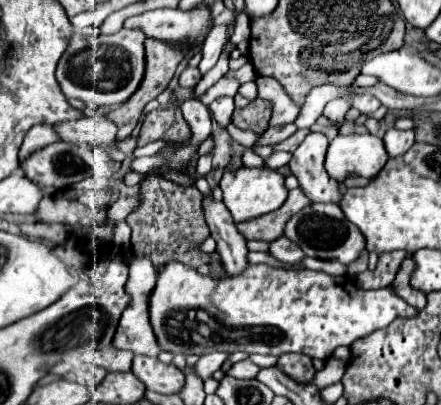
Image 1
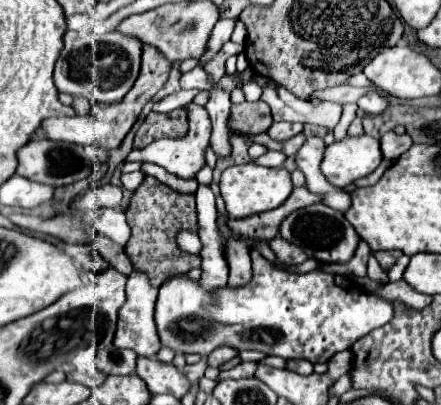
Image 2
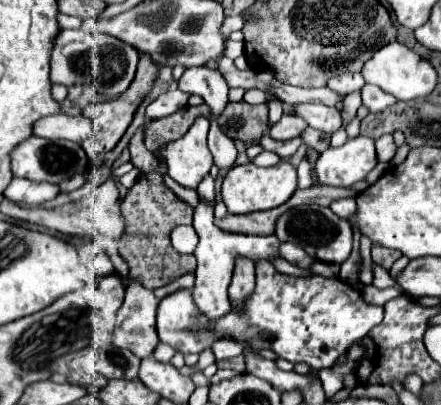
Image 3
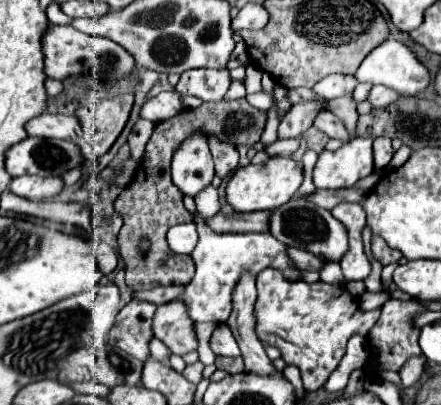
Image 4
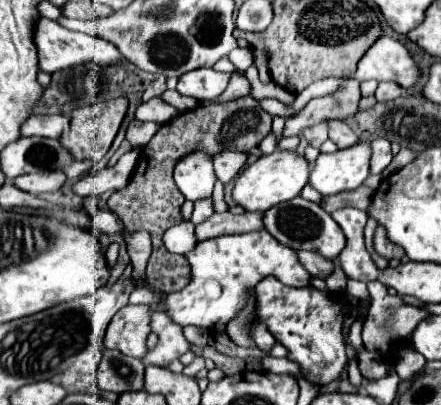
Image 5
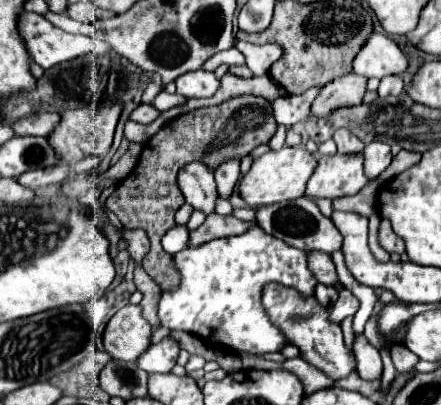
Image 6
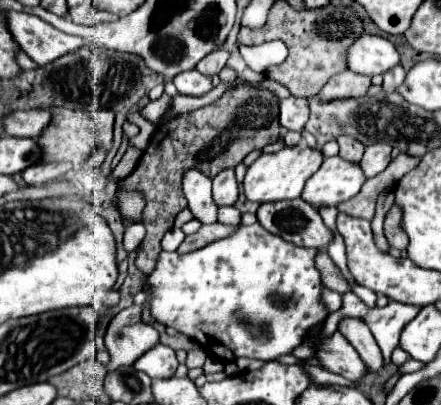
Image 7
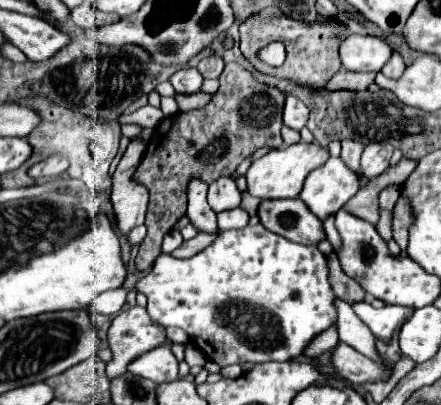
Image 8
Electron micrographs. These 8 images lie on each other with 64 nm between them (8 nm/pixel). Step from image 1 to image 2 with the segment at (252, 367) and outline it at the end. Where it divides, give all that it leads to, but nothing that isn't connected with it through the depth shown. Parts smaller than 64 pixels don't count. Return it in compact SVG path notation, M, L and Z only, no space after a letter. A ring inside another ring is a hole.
M242 362L240 366L236 366L232 370L222 370L216 380L220 382L224 378L250 378L250 376L254 376L254 370L256 370L254 362Z

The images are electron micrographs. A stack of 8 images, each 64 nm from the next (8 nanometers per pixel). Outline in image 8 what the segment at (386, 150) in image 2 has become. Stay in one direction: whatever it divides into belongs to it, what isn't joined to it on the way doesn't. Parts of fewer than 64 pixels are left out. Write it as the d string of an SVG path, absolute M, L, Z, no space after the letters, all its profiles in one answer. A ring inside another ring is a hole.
M368 144L362 152L362 174L364 176L380 176L390 162L394 148L390 144Z

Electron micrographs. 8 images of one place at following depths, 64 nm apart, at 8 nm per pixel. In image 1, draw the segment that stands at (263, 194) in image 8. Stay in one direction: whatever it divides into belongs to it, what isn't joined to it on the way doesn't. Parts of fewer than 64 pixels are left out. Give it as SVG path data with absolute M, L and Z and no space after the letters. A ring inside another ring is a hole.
M242 166L236 172L226 170L222 180L220 180L220 190L224 194L224 204L230 210L236 224L278 210L288 196L288 188L284 186L284 176L276 170L270 170L270 168L246 168L246 166Z

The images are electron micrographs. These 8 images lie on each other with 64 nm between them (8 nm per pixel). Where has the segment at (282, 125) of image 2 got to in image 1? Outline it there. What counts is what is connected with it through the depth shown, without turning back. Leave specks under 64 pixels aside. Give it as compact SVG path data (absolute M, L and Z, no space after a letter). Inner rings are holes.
M284 124L284 126L270 126L256 144L260 146L274 146L286 138L290 138L296 132L296 124Z

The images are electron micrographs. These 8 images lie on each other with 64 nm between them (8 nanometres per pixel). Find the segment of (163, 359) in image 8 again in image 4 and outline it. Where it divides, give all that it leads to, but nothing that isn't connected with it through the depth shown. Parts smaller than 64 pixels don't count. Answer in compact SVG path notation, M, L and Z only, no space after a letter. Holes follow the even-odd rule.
M172 300L156 308L156 314L152 318L152 332L168 346L170 354L184 356L186 352L198 348L192 324L194 322L188 320L186 306L180 300Z

